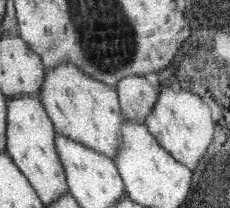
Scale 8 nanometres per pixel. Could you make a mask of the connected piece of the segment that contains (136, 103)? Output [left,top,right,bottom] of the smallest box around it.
[116,75,160,123]

